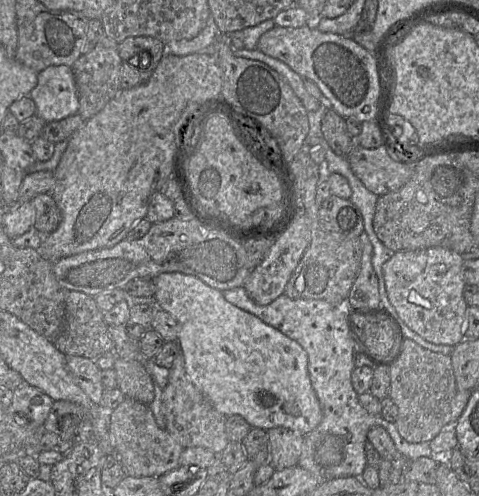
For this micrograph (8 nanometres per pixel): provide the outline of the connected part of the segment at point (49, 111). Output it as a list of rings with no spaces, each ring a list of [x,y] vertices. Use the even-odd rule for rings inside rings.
[[[66,65],[48,66],[39,72],[37,84],[31,90],[29,97],[36,106],[36,115],[46,123],[76,115],[79,108],[79,100],[71,67]]]

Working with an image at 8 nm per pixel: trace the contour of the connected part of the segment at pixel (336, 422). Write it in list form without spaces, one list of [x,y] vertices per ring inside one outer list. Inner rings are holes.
[[[243,287],[222,291],[222,293],[229,303],[278,329],[299,343],[308,354],[308,372],[322,408],[322,420],[313,431],[304,436],[302,453],[297,466],[323,480],[346,476],[360,477],[367,465],[364,451],[368,440],[367,434],[375,426],[381,426],[388,432],[396,449],[408,460],[450,454],[458,447],[455,424],[447,424],[429,443],[411,443],[400,435],[395,422],[388,422],[381,415],[368,413],[359,403],[358,394],[351,380],[355,368],[356,348],[347,332],[346,305],[332,305],[324,300],[294,300],[282,294],[269,305],[261,306],[250,298]]]

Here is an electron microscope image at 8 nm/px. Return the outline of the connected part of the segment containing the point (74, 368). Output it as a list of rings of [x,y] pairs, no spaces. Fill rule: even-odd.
[[[66,355],[67,368],[73,378],[89,399],[99,404],[105,390],[101,382],[100,372],[94,360],[80,356]]]

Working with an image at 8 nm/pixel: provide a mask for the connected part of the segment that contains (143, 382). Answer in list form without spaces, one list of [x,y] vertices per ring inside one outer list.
[[[117,357],[113,369],[118,388],[126,398],[149,405],[154,398],[153,379],[144,364],[137,360]]]

